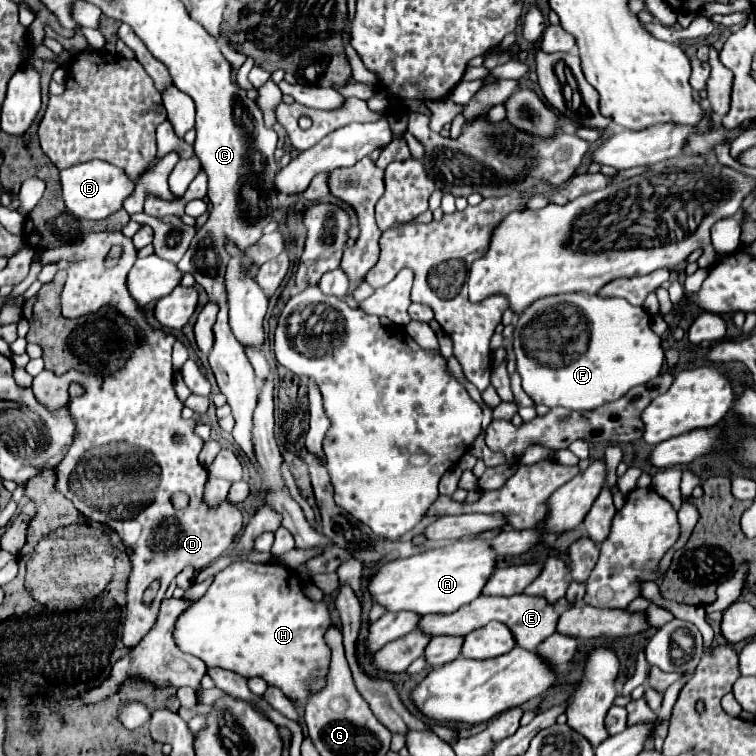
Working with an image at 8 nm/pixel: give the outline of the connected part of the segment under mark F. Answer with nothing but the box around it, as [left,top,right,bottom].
[514,294,664,410]

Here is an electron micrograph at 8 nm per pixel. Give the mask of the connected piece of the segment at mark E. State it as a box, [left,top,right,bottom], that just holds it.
[418,594,560,650]

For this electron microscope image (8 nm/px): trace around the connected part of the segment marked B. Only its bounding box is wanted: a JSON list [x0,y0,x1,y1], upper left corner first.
[60,160,134,220]

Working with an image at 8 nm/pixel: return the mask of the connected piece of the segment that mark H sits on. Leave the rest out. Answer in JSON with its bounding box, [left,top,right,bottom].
[174,562,330,704]

